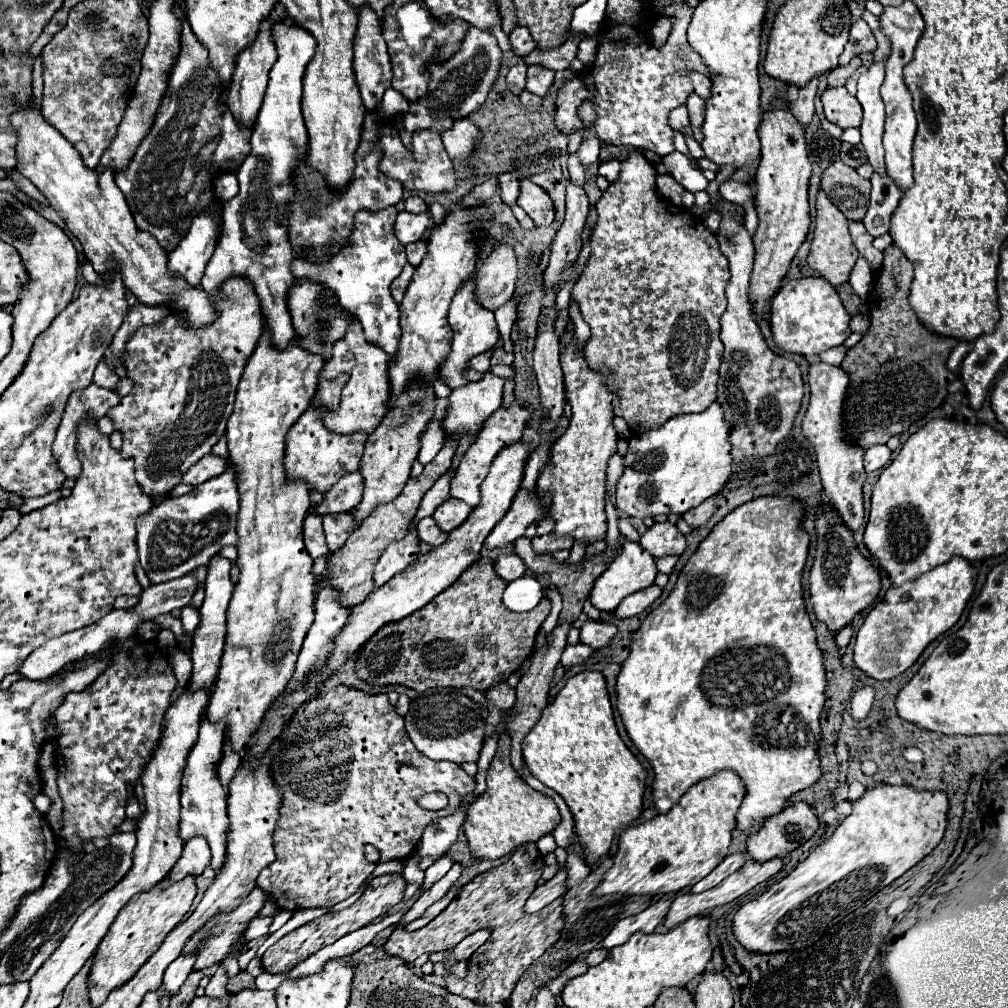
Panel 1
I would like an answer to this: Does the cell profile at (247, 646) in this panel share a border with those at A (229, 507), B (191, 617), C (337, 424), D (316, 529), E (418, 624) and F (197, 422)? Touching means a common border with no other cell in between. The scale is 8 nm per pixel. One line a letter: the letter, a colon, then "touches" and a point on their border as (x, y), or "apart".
A: touches (239, 499)
B: apart
C: touches (320, 369)
D: touches (303, 537)
E: apart
F: touches (240, 378)

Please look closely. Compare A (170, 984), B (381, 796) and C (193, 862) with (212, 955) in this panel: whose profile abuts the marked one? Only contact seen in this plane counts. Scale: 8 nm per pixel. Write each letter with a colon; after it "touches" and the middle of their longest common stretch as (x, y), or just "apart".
A: touches (194, 960)
B: touches (262, 889)
C: apart

